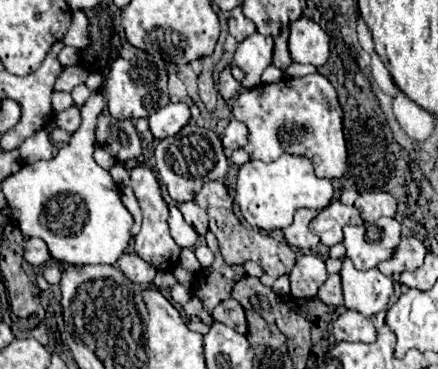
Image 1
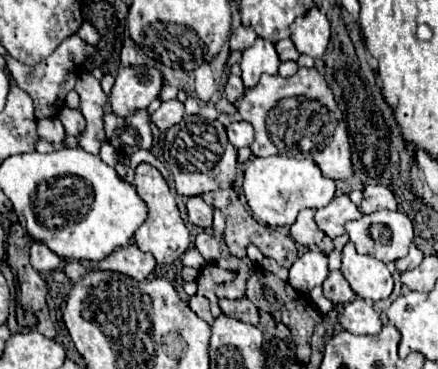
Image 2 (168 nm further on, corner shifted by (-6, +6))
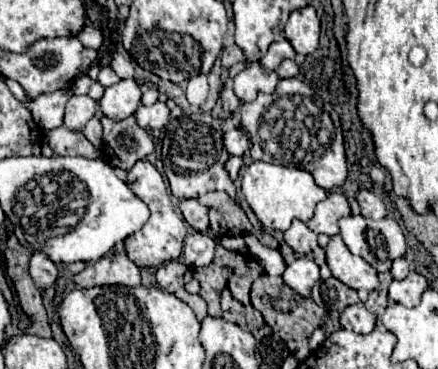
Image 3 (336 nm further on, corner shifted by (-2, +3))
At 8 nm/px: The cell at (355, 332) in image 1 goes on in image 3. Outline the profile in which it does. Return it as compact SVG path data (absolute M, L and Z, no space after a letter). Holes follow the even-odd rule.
M354 304L354 306L348 306L342 314L340 314L340 324L348 330L354 330L358 334L370 334L374 330L374 314L368 312L364 308L364 304Z

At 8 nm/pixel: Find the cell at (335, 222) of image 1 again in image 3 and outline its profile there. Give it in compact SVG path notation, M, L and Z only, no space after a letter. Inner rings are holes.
M330 192L324 202L316 206L314 218L308 222L308 228L314 232L324 232L328 236L338 234L336 222L344 216L350 216L350 206L348 200L342 192Z

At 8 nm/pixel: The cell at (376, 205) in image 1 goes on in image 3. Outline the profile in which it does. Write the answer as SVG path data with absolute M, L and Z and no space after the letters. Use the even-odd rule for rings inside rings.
M360 190L356 200L362 208L362 216L366 216L366 218L384 218L386 216L386 208L384 208L382 200L378 196L374 196L372 192Z

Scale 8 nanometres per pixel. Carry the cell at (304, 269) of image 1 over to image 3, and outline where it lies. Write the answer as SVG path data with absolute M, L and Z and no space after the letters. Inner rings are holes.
M296 258L290 266L286 266L282 274L284 282L300 296L310 296L312 286L320 280L320 268L314 260Z

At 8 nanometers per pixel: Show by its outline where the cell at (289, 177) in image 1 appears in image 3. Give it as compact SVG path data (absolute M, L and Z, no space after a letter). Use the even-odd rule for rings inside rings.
M252 162L242 176L242 194L262 226L266 230L288 230L292 220L298 218L302 222L308 222L314 214L314 208L318 202L326 200L326 190L322 190L310 172L298 170L298 168L286 168L278 164L268 162Z

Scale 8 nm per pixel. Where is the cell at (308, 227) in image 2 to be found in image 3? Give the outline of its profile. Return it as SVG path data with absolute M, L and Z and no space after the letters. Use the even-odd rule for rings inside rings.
M294 220L292 226L284 232L284 242L300 256L308 256L316 246L316 234L300 220Z

